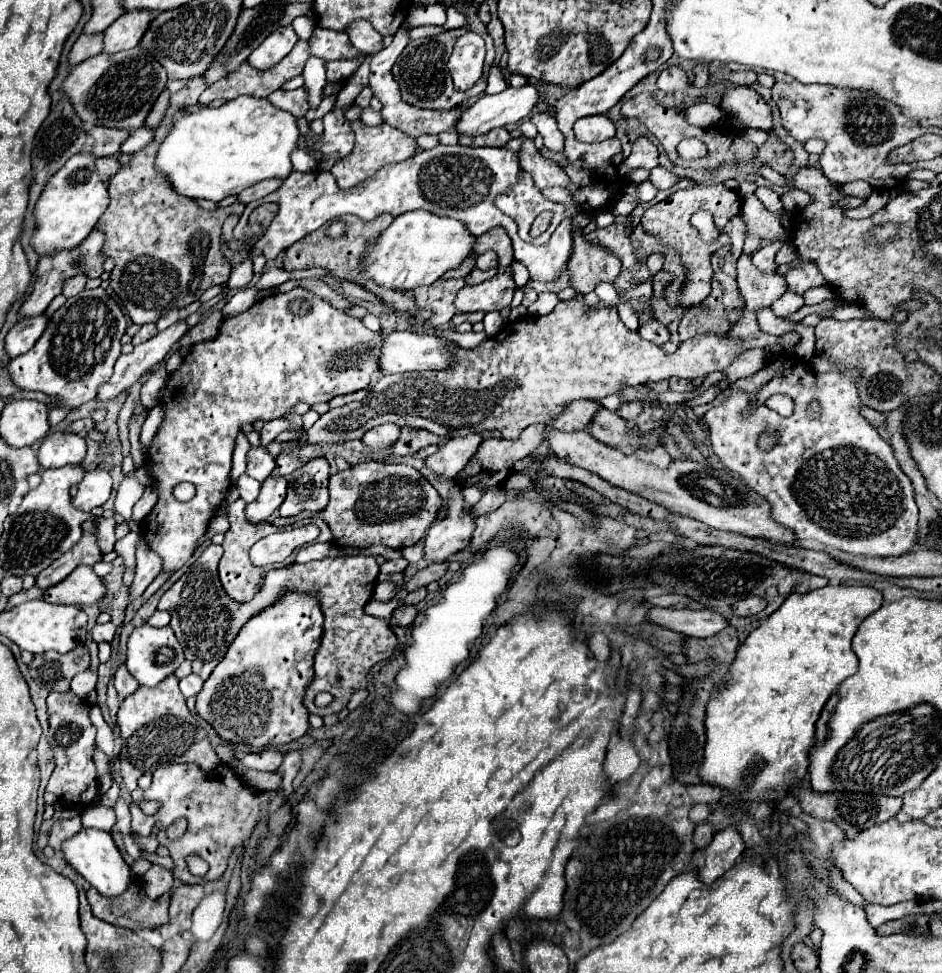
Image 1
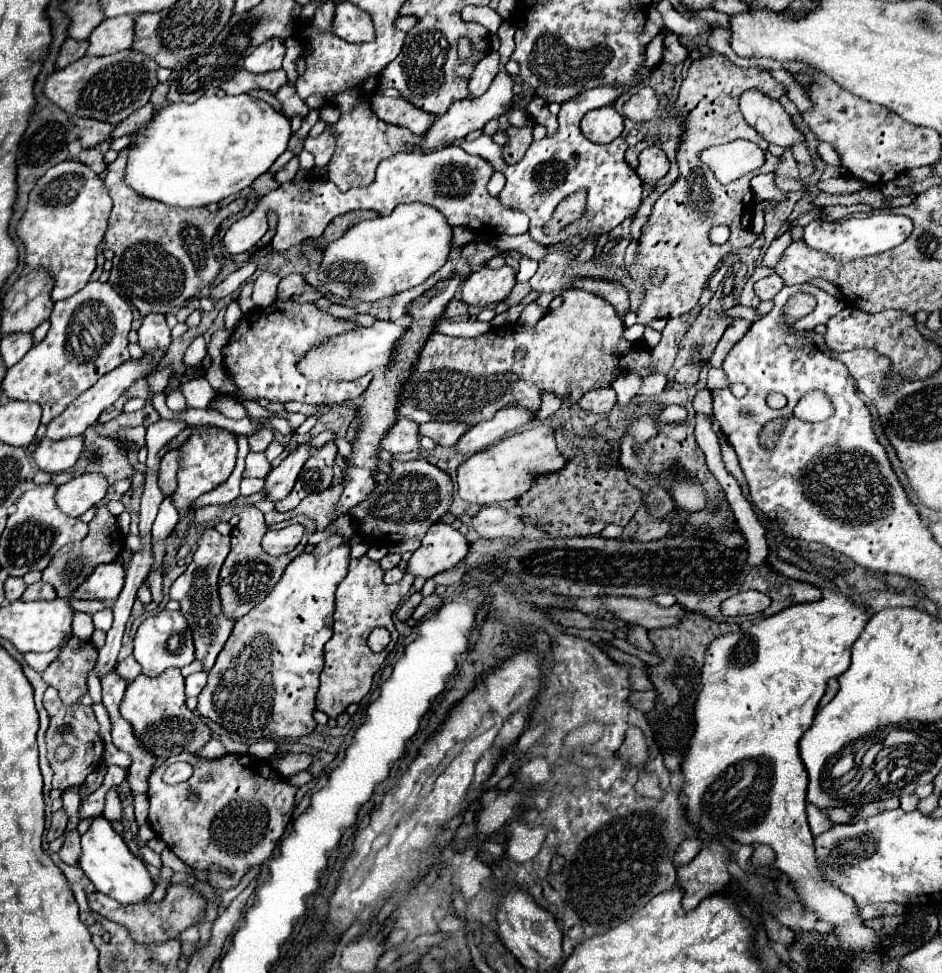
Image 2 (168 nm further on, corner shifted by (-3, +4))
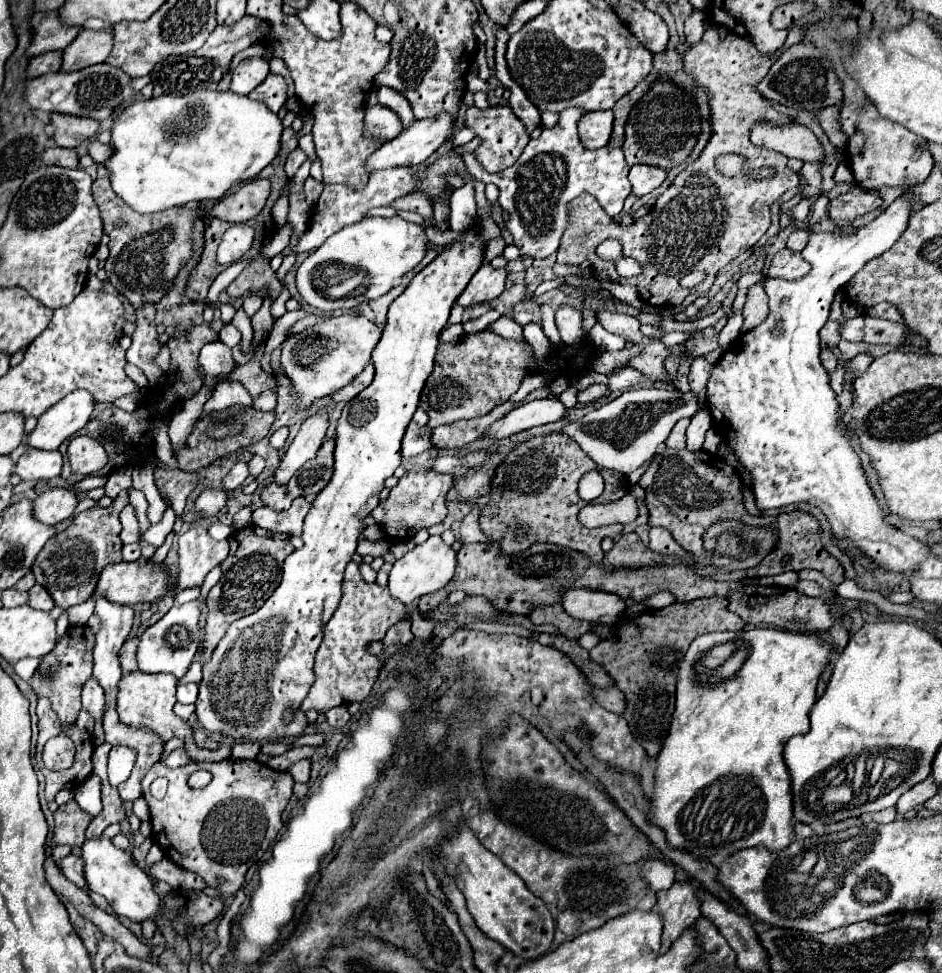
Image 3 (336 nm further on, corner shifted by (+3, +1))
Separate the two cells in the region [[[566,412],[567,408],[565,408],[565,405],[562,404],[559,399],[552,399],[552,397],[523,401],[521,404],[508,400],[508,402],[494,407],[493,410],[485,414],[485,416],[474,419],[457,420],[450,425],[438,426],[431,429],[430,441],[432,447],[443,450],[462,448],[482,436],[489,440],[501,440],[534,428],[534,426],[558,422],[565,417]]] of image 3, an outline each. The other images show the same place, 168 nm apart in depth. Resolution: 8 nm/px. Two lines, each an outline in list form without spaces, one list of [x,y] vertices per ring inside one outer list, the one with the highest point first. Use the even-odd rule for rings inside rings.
[[[552,397],[523,401],[508,415],[494,421],[485,430],[483,438],[489,440],[510,438],[534,426],[558,422],[565,417],[566,412],[565,405],[559,399],[552,399]]]
[[[504,402],[491,412],[474,419],[457,420],[450,425],[438,426],[430,430],[432,447],[439,450],[455,449],[467,446],[473,440],[481,438],[492,423],[518,408],[519,402]]]

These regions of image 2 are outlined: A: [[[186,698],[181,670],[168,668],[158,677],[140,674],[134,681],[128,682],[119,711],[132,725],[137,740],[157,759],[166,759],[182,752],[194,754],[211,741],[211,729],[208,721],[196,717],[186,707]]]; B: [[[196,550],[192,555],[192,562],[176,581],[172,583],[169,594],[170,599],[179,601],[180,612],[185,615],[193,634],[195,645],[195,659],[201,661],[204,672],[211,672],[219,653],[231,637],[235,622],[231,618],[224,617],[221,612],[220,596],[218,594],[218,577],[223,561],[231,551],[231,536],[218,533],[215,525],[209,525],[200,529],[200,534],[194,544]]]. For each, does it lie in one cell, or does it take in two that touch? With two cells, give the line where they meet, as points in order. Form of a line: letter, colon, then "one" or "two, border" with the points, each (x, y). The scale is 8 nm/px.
A: one
B: one

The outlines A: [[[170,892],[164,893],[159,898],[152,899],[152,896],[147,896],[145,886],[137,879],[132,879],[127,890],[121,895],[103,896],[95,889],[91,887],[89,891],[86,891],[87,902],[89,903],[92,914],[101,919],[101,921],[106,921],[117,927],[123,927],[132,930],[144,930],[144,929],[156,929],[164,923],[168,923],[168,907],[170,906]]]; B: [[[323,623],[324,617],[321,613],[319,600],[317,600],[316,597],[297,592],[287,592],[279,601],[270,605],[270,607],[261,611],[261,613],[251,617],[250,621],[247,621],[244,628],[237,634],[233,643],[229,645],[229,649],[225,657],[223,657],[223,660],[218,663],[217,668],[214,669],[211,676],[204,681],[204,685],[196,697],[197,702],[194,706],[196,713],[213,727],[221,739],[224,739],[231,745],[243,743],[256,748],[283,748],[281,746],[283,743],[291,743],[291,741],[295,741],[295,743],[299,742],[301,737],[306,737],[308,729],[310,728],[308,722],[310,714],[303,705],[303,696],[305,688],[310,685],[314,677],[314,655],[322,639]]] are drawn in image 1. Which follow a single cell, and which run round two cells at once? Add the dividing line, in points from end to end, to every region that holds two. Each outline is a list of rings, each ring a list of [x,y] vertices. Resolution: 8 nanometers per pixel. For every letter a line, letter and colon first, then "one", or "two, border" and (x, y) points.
A: one
B: one

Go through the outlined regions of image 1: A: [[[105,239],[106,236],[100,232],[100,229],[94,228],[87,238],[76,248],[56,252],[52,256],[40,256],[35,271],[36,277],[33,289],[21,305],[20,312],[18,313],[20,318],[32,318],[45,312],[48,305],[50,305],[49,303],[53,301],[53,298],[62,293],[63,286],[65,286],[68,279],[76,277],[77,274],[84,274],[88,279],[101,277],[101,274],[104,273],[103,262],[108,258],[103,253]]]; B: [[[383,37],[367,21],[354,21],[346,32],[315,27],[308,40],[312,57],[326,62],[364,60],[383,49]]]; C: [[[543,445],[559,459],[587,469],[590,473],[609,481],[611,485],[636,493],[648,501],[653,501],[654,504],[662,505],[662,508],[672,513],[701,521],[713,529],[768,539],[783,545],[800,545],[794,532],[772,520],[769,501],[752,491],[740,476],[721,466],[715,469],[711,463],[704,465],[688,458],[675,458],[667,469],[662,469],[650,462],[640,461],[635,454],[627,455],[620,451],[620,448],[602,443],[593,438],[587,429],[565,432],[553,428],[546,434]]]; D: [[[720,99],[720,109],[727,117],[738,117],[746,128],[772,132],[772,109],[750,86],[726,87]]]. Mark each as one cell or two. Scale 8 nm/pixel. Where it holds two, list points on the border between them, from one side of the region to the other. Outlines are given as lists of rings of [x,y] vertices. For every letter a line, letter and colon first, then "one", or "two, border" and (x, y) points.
A: one
B: two, border (346, 31), (349, 42), (360, 52), (367, 55)
C: one
D: one

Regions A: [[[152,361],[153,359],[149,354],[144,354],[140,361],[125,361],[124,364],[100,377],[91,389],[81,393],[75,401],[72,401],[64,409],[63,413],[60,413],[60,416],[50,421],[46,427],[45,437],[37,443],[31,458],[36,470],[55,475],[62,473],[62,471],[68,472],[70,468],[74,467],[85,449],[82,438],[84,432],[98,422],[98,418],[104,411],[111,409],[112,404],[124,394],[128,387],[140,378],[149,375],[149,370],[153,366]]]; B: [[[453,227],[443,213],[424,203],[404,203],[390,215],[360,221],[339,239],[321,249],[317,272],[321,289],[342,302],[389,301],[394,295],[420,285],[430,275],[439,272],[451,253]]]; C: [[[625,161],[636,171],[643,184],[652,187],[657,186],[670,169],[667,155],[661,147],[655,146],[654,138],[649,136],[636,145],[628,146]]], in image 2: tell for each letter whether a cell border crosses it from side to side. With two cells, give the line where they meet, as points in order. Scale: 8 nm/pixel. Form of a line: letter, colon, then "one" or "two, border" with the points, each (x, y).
A: two, border (81, 436), (68, 436), (58, 440), (45, 437)
B: one
C: two, border (654, 146), (646, 147), (637, 156), (638, 163), (635, 170)

